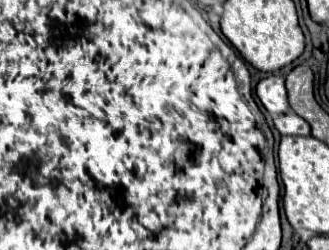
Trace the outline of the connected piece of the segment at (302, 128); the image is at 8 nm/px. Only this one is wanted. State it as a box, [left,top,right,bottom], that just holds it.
[272,105,311,138]

